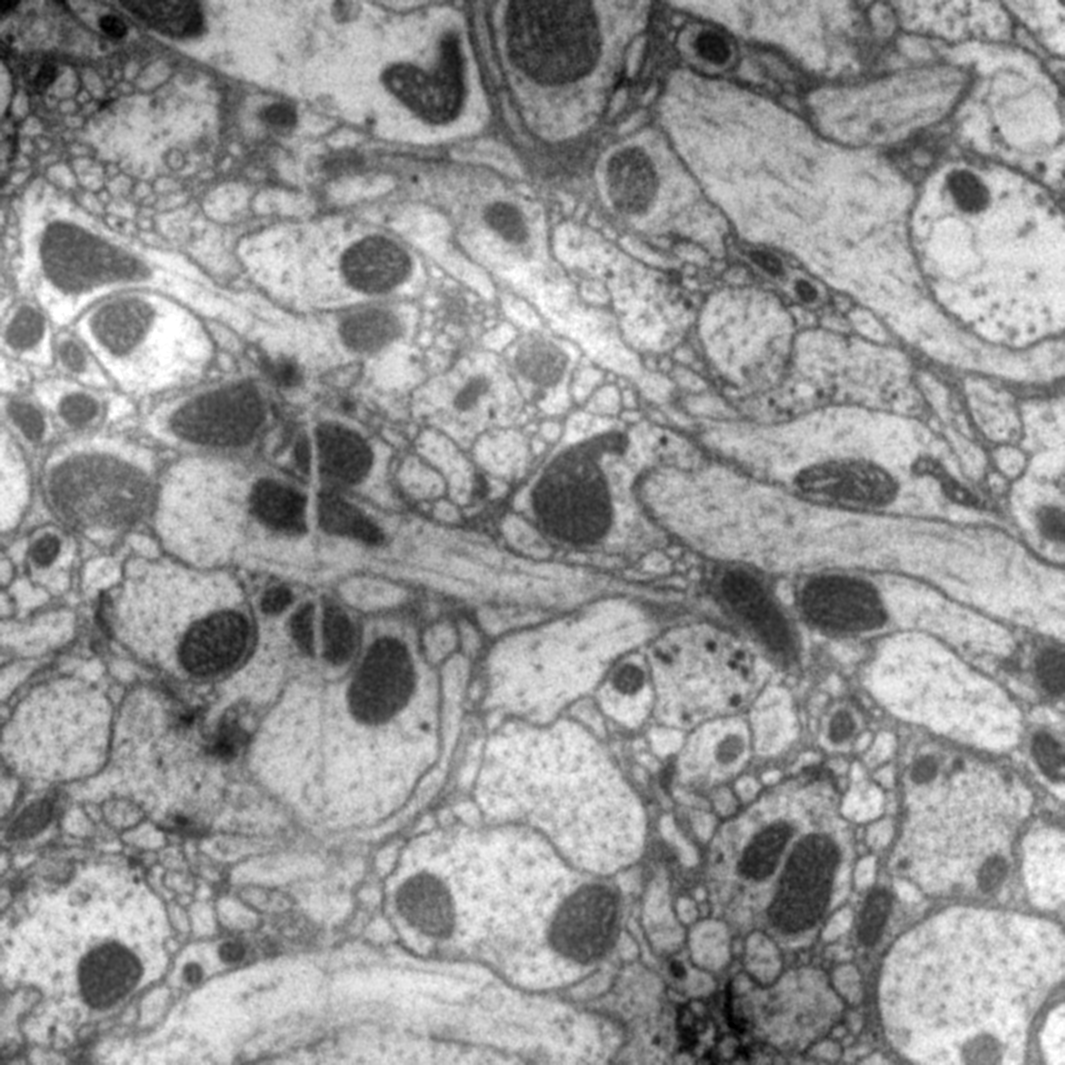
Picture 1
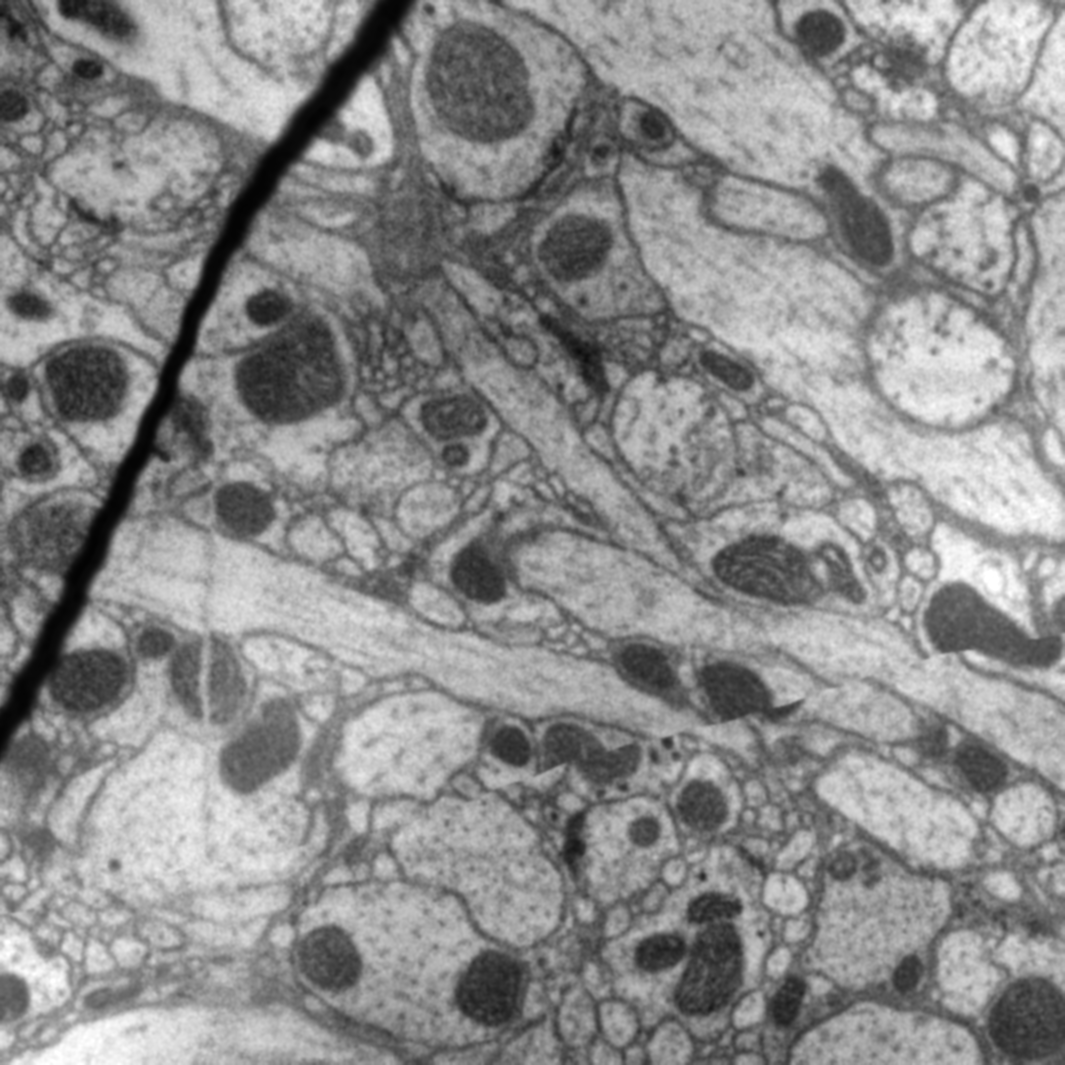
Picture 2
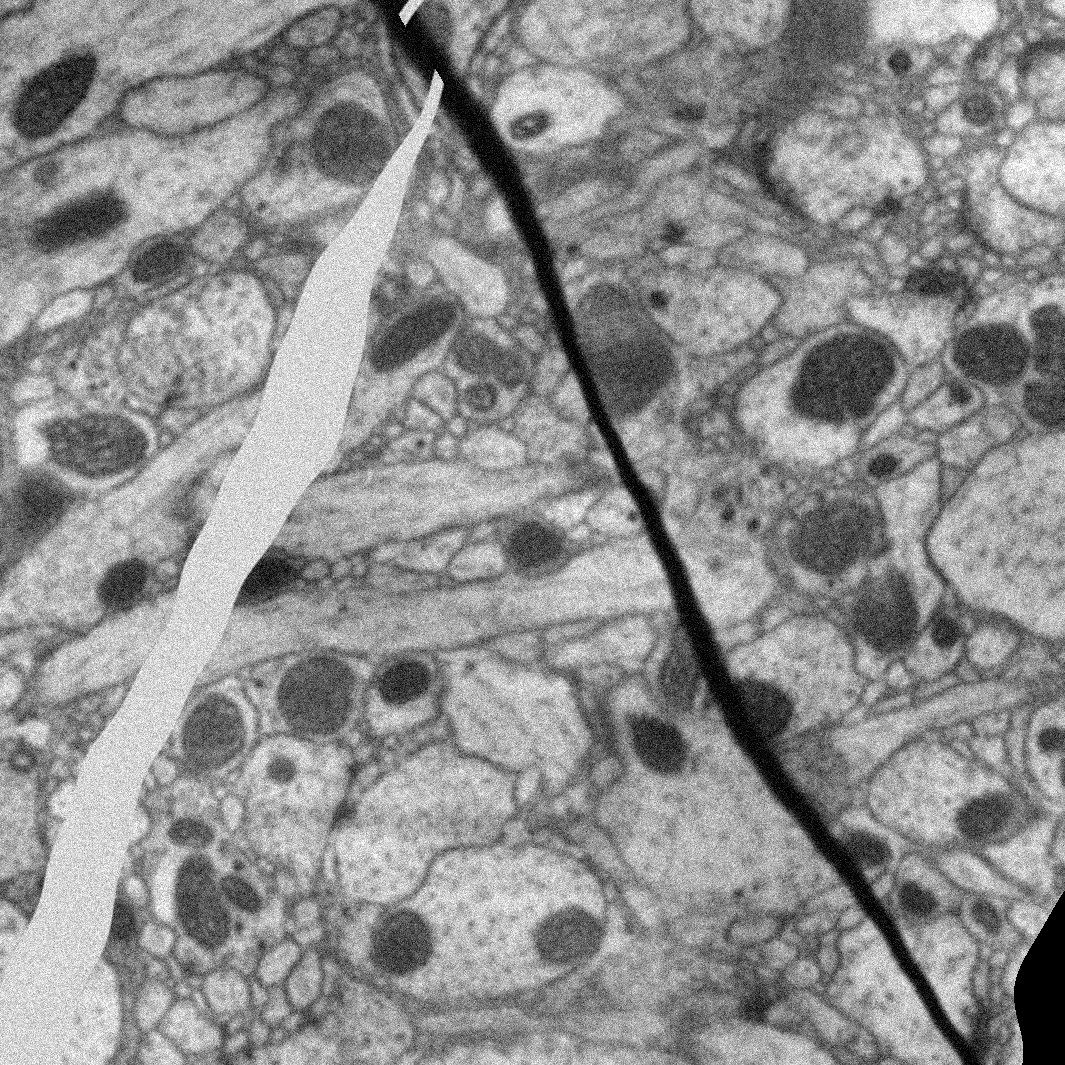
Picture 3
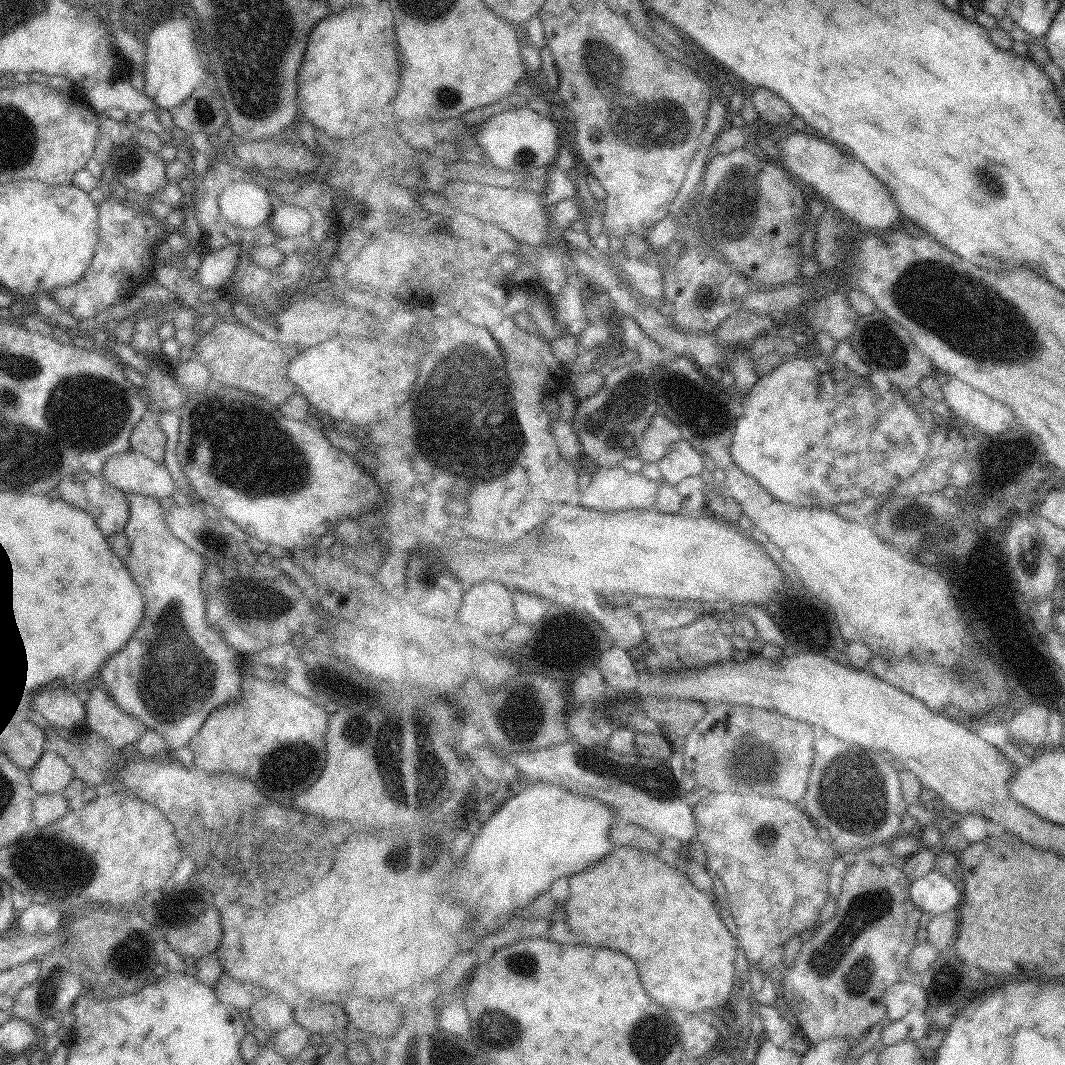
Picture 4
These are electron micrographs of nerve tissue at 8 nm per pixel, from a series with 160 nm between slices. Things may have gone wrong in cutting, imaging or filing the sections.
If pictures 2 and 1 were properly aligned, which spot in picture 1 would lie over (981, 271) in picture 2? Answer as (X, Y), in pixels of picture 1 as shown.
(1043, 165)

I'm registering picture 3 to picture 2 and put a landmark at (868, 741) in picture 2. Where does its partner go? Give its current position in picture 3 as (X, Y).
(9, 626)

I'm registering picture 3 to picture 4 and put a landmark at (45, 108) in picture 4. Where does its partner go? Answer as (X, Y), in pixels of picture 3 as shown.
(1064, 54)

